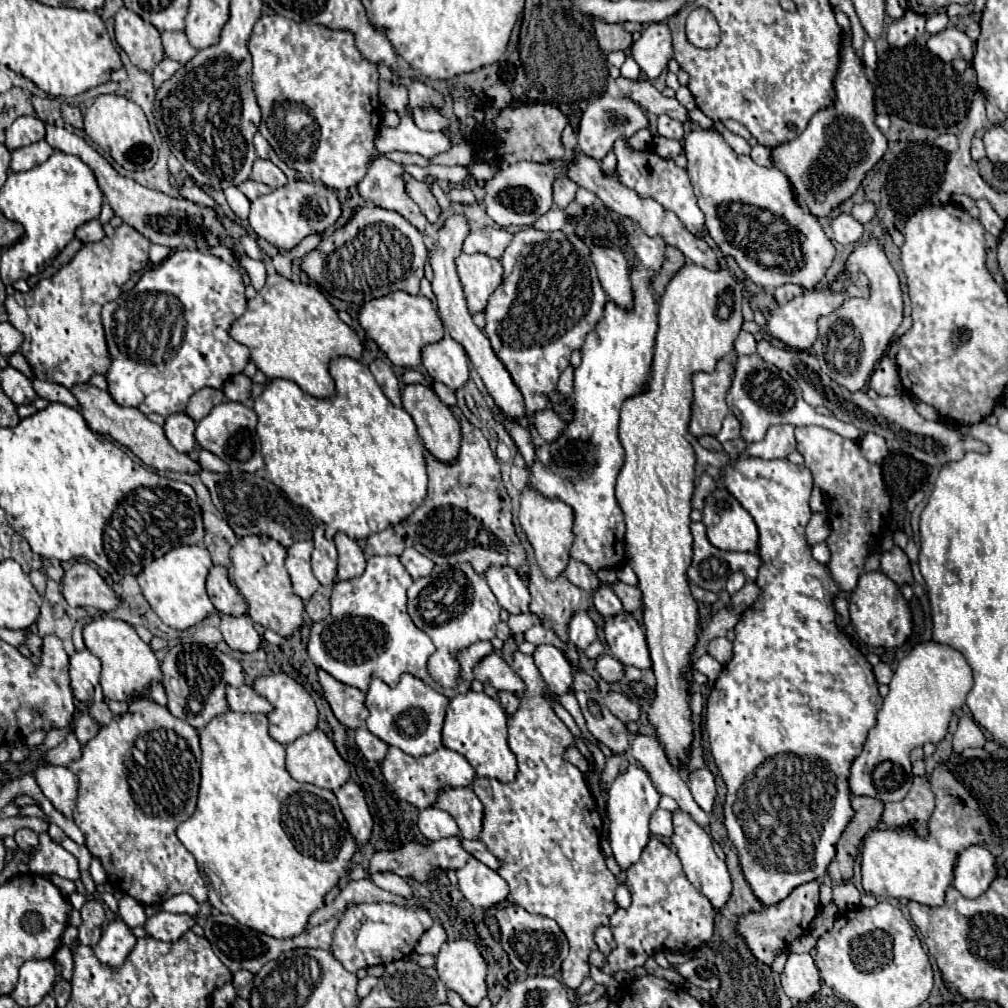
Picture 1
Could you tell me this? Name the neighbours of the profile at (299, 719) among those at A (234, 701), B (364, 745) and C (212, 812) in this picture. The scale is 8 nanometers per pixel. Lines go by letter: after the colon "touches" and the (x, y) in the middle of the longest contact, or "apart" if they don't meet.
A: touches (263, 697)
B: apart
C: touches (270, 734)

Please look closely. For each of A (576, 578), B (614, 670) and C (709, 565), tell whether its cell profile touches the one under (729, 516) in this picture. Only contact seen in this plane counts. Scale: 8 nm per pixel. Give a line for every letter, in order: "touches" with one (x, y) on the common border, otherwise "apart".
A: apart
B: apart
C: touches (724, 550)

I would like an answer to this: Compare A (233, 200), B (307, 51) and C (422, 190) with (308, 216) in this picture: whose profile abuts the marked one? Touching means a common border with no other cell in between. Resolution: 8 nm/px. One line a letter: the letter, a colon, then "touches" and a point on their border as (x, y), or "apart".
A: touches (248, 214)
B: touches (317, 182)
C: apart

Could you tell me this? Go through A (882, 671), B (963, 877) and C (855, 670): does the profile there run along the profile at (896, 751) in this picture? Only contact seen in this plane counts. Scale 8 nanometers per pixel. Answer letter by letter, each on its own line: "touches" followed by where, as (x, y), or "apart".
A: touches (892, 676)
B: apart
C: touches (862, 747)

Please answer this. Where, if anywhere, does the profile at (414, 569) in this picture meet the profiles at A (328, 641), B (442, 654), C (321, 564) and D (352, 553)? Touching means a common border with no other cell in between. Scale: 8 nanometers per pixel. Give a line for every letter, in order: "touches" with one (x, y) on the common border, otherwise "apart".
A: touches (405, 568)
B: touches (425, 575)
C: apart
D: apart

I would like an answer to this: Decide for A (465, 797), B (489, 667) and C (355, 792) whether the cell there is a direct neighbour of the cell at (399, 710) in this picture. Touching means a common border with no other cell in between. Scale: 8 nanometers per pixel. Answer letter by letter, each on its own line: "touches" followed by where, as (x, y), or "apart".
A: apart
B: apart
C: apart

